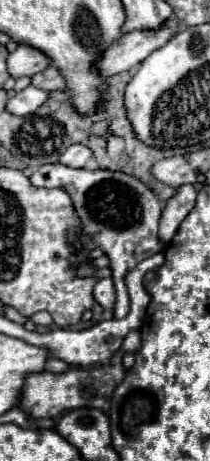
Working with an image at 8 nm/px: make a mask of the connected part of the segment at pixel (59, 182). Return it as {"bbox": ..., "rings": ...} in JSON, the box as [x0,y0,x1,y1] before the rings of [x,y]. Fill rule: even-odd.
{"bbox":[29,164,163,318],"rings":[[[45,164],[29,178],[35,188],[61,188],[73,200],[73,208],[81,220],[81,230],[75,242],[75,250],[91,252],[101,248],[109,258],[111,278],[115,286],[115,318],[125,318],[129,312],[129,294],[125,286],[125,274],[133,270],[141,260],[163,250],[157,238],[159,218],[163,206],[153,190],[139,178],[111,172],[111,170],[75,170],[63,164]]]}

